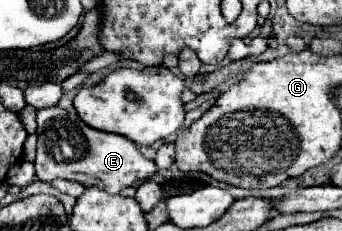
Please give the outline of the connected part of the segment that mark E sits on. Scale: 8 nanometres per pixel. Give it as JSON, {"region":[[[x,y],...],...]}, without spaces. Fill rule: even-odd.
{"region":[[[49,106],[37,110],[37,158],[35,172],[43,182],[51,182],[55,178],[65,178],[71,182],[79,182],[85,188],[97,186],[109,194],[119,194],[123,188],[141,184],[157,172],[155,162],[143,158],[139,146],[129,138],[101,132],[87,126],[77,112],[65,110],[61,106]]]}

